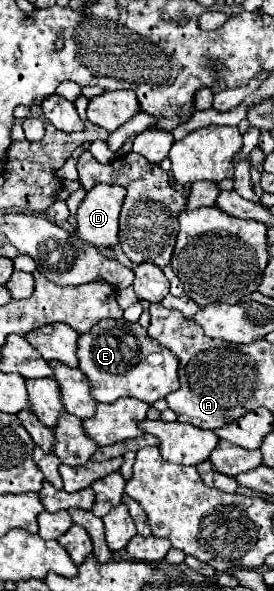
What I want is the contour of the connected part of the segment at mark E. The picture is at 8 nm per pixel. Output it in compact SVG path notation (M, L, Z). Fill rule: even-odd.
M125 318L101 320L93 326L93 330L81 334L77 340L77 360L81 372L91 382L91 394L97 402L109 404L117 398L133 396L141 402L153 404L179 388L179 360L171 354L171 350L153 342L145 328L139 328L133 338L133 322L127 322Z

